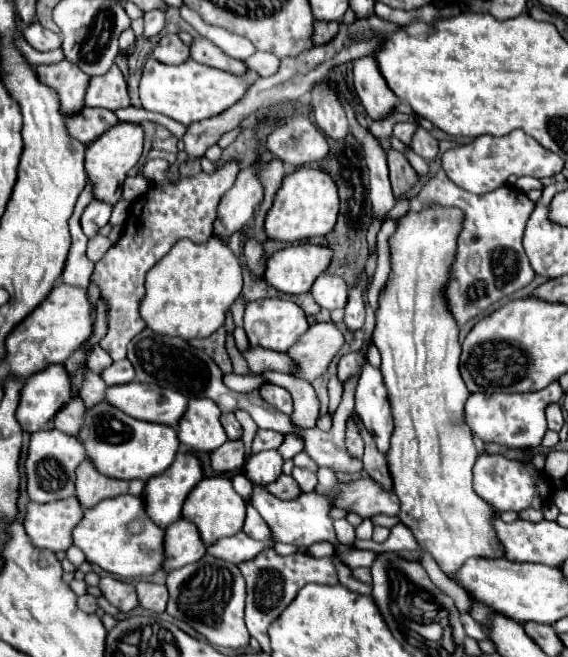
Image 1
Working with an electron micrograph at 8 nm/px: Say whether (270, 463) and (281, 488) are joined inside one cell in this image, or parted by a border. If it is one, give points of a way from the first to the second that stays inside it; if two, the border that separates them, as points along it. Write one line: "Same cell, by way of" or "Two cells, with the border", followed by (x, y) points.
Two cells, with the border (265, 486), (269, 485), (270, 483), (273, 483), (274, 481), (277, 481), (278, 477), (280, 477), (280, 475), (283, 474)

